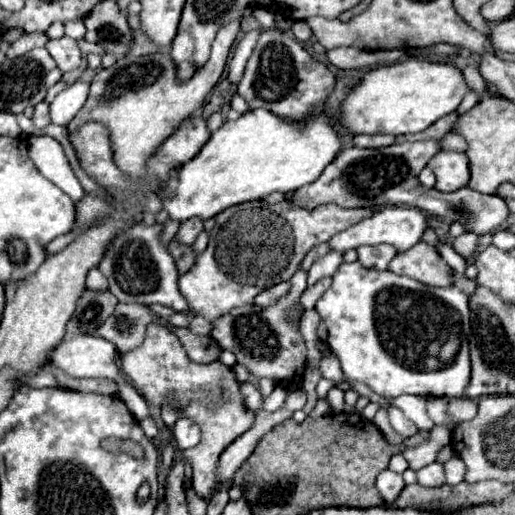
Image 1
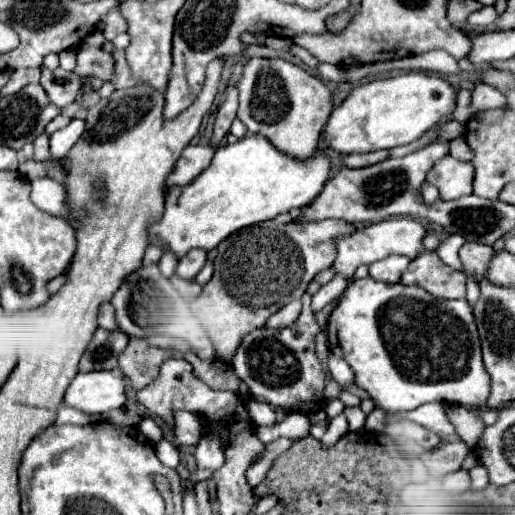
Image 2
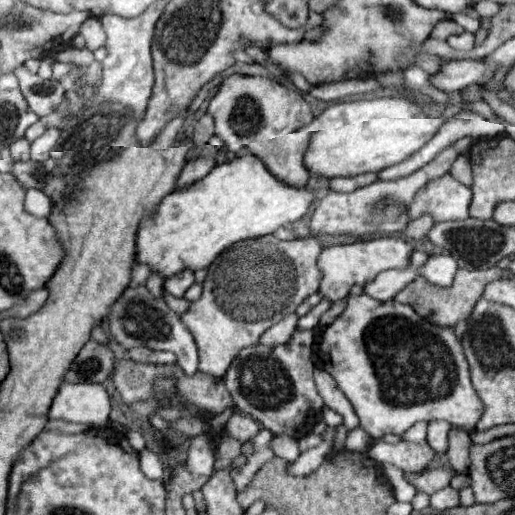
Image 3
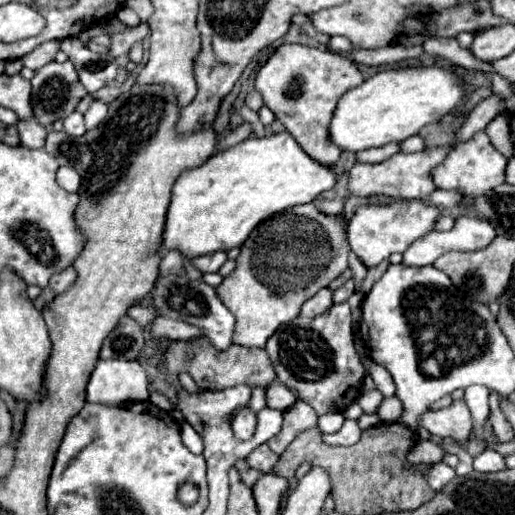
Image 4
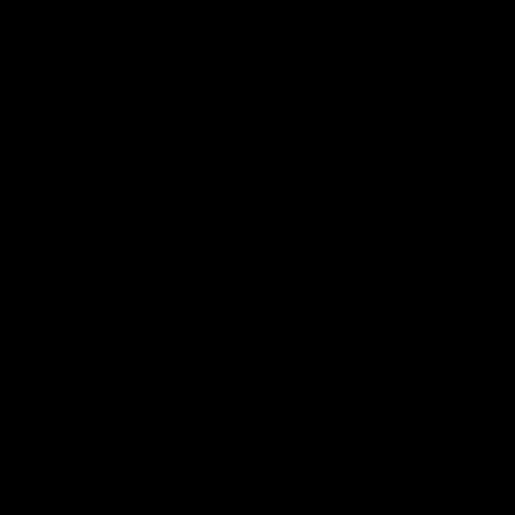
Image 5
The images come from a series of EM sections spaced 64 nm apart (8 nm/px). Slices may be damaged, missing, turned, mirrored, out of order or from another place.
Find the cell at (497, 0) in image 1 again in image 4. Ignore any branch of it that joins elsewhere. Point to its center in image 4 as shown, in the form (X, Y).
(512, 10)

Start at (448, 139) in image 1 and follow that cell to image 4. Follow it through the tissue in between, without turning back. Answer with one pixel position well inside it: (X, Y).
(498, 131)

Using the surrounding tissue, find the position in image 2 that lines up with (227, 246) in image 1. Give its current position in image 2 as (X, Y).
(234, 270)

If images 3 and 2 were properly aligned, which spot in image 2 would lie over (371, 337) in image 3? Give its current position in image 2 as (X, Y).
(380, 318)

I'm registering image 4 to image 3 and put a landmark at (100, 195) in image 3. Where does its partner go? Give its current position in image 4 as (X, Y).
(134, 170)

